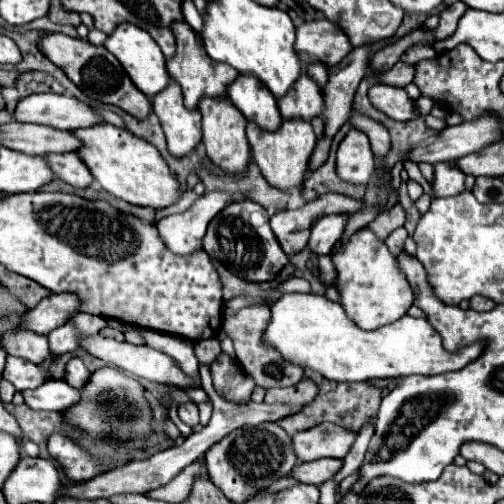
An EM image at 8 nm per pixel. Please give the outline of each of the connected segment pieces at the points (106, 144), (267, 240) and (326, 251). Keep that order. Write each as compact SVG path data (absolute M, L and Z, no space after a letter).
M110 123L96 125L90 129L78 129L74 131L74 135L84 141L84 147L78 151L78 155L84 159L98 185L110 195L130 205L152 209L166 209L180 199L180 181L176 179L176 175L172 175L158 149L148 141L136 137L134 133L122 131Z
M250 199L236 201L228 205L218 217L212 219L204 235L202 247L212 259L220 261L230 273L244 281L250 283L272 281L288 265L288 255L280 249L280 243L276 241L276 235L272 233L268 221L270 221L268 211L262 205Z
M326 215L326 217L322 217L312 227L310 241L308 241L310 251L316 255L330 255L332 245L336 245L336 241L342 237L348 219L350 219L350 215Z

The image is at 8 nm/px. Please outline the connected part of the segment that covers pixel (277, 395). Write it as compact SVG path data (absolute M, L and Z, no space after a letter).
M302 379L298 385L284 387L284 389L266 389L266 403L296 403L306 405L310 403L318 393L318 387L310 379Z

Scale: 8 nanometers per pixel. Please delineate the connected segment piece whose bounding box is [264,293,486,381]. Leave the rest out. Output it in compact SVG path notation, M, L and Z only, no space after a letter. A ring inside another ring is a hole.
M286 293L272 305L272 321L264 333L264 341L274 345L286 361L314 369L334 381L374 381L458 371L478 359L486 345L484 341L476 341L454 353L446 351L440 333L426 319L410 315L376 331L362 331L344 315L342 305L310 293Z

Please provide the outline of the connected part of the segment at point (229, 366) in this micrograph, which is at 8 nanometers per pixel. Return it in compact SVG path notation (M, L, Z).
M220 353L216 361L210 365L210 373L214 377L214 387L222 387L220 395L224 399L236 401L236 403L246 403L252 395L254 381L240 369L238 361L234 361L230 355Z

